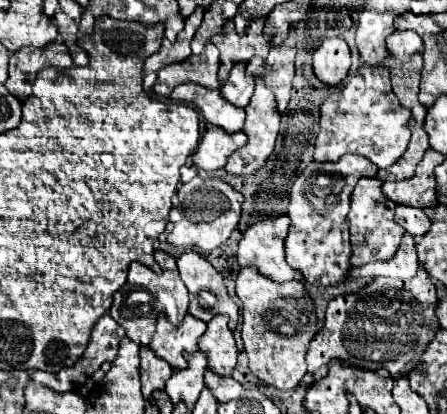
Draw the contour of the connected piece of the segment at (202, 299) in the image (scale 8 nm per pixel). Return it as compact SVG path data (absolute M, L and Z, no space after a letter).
M188 251L178 261L180 279L190 293L188 313L200 321L210 321L214 315L228 315L230 329L238 325L238 305L230 299L222 275L198 253Z

